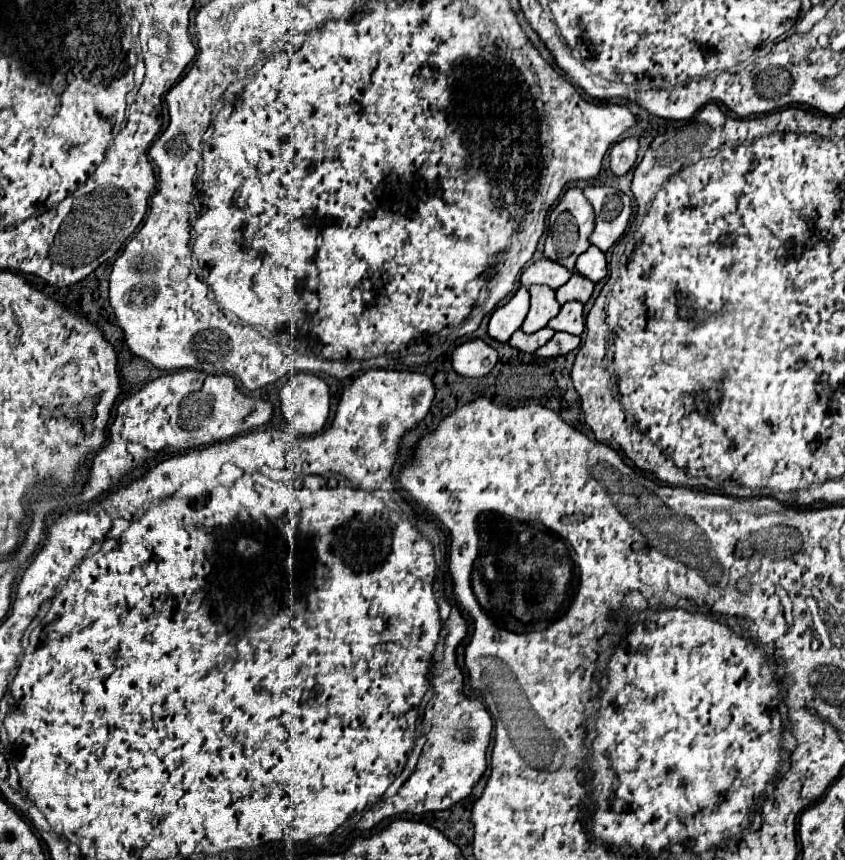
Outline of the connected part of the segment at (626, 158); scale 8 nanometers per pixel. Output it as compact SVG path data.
M635 137L623 139L623 141L613 145L613 149L609 153L609 165L611 165L613 175L621 177L621 175L625 175L635 165L637 147L639 147L639 143L637 143Z

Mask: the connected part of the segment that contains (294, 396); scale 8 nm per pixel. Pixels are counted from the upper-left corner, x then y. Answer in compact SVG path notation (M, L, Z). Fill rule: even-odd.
M295 373L281 389L281 411L297 435L319 433L329 415L329 387L309 373Z

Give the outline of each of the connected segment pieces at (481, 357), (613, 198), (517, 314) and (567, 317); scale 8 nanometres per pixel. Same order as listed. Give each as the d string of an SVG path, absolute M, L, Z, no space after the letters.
M481 339L461 343L453 355L453 371L461 377L485 377L497 363L497 351Z
M585 187L583 195L595 211L595 229L589 235L589 243L603 253L625 233L631 217L631 199L613 187Z
M519 287L519 291L491 315L487 335L499 343L507 343L511 335L521 327L527 307L529 307L529 291Z
M565 303L559 315L549 321L549 329L571 333L571 335L581 335L583 327L585 325L583 325L583 305L581 303Z

